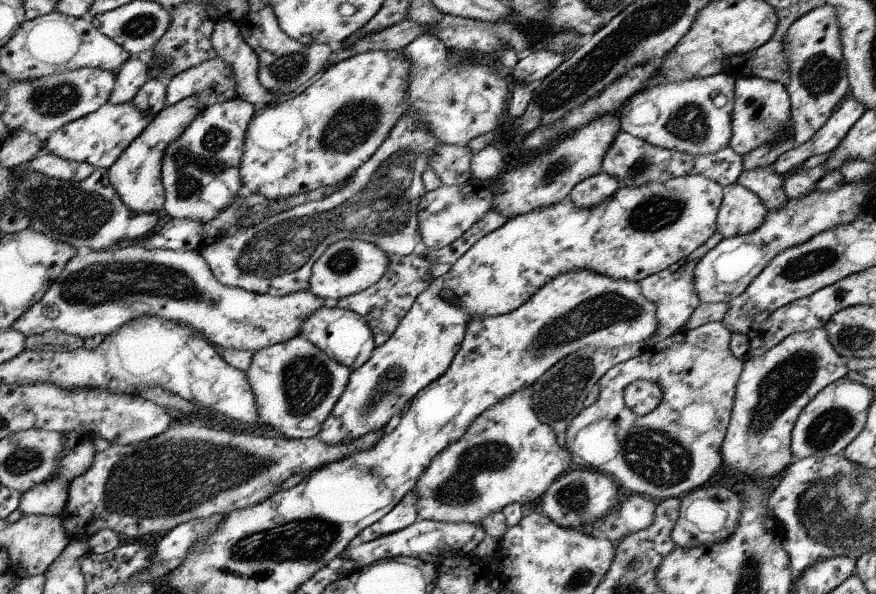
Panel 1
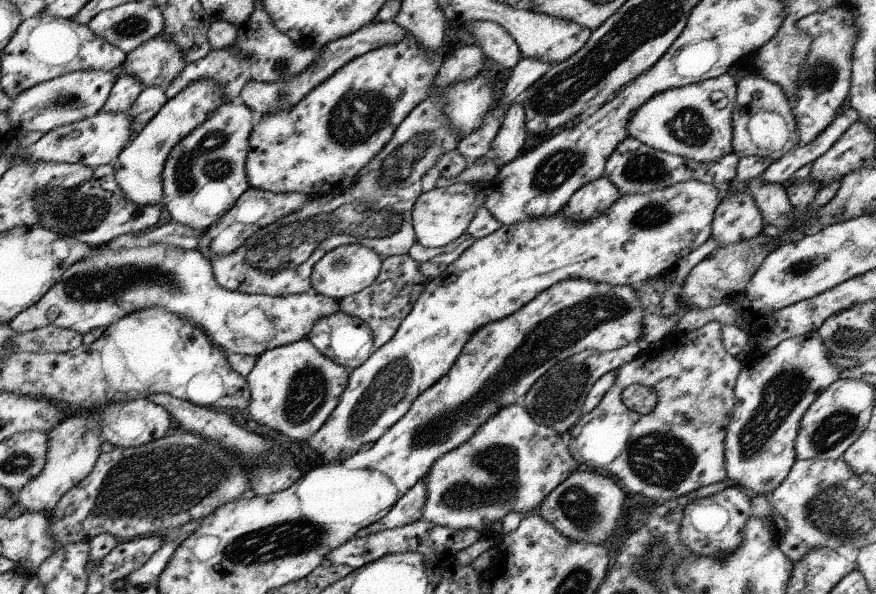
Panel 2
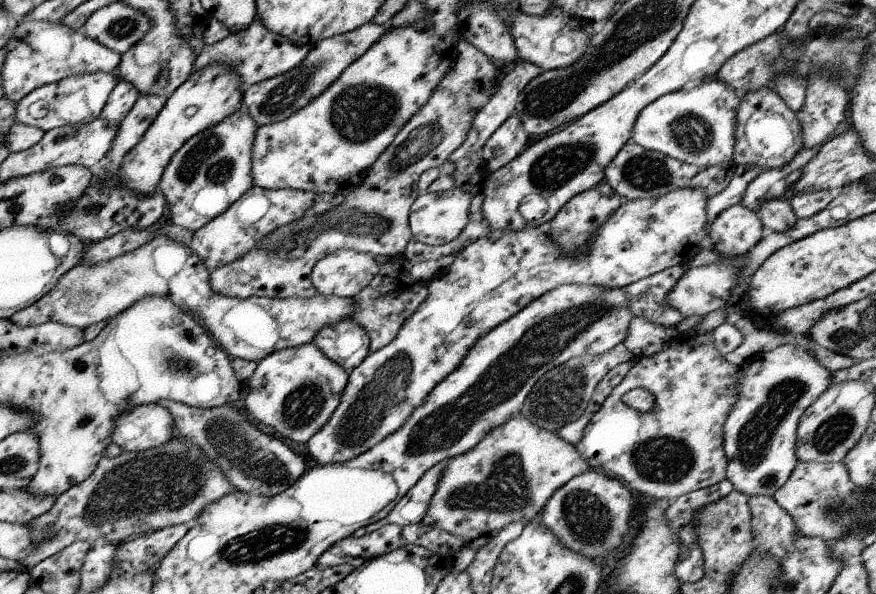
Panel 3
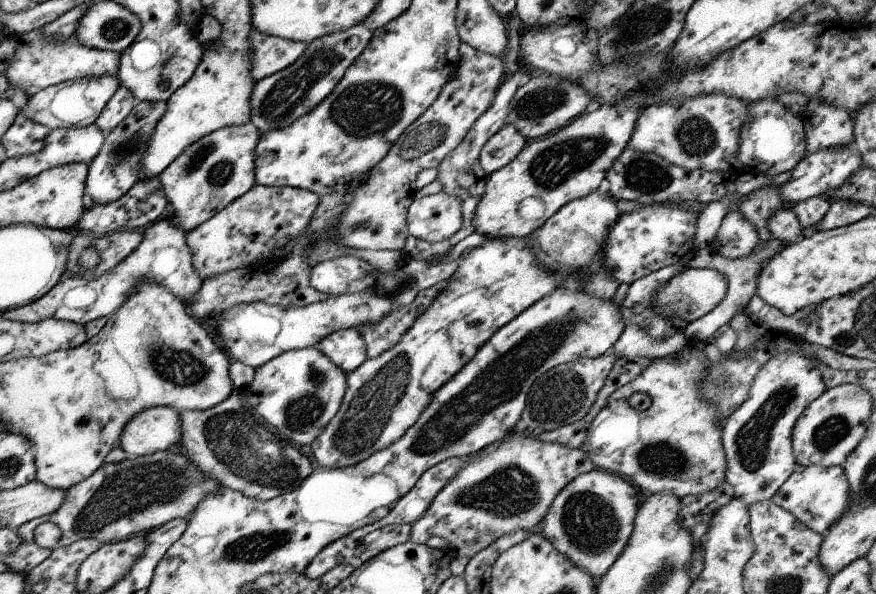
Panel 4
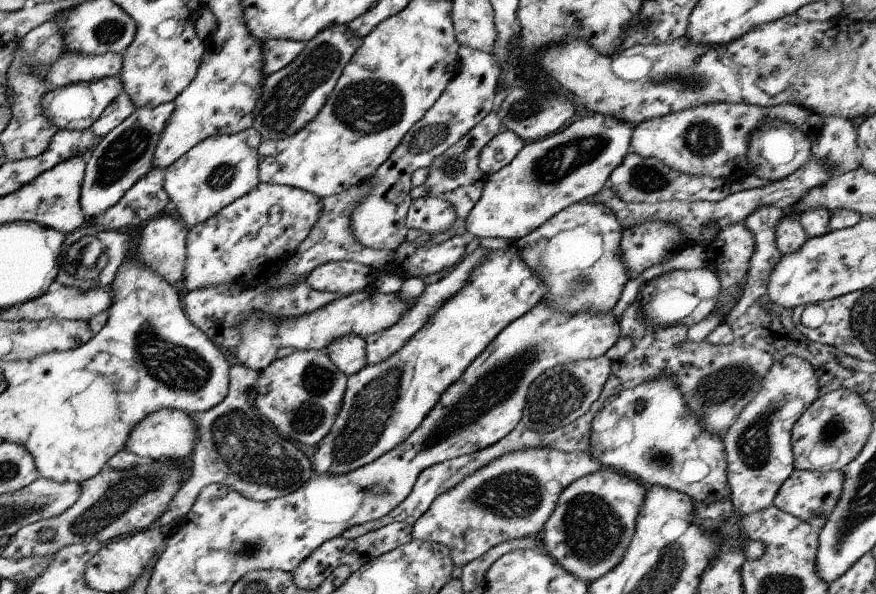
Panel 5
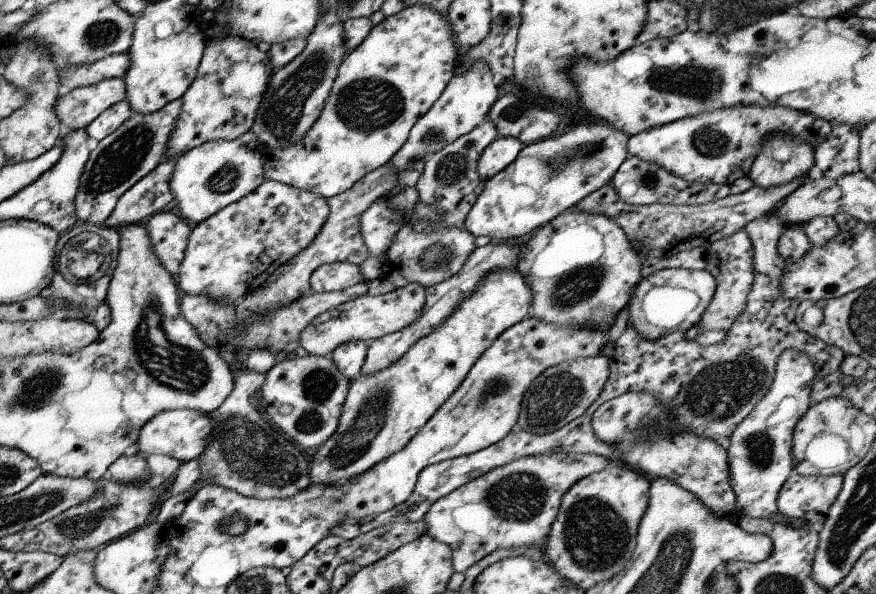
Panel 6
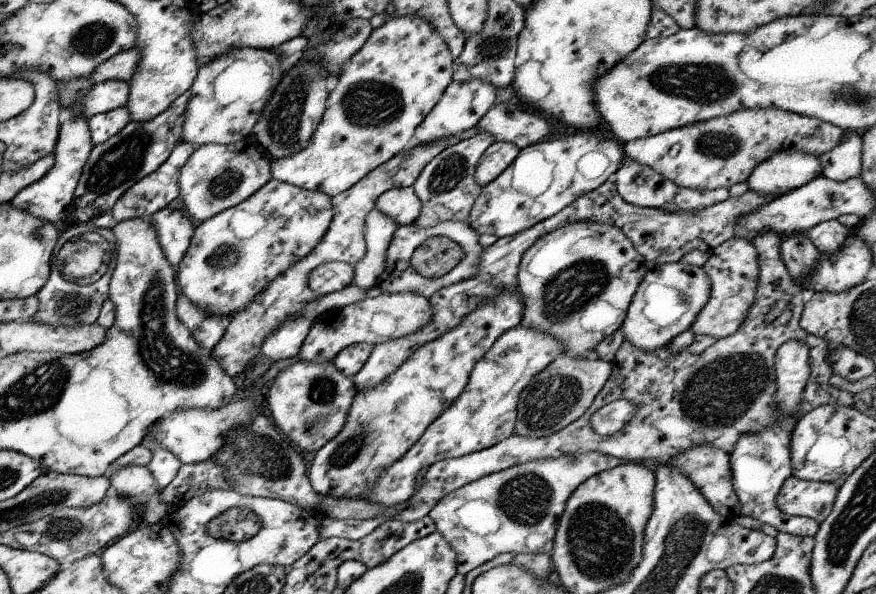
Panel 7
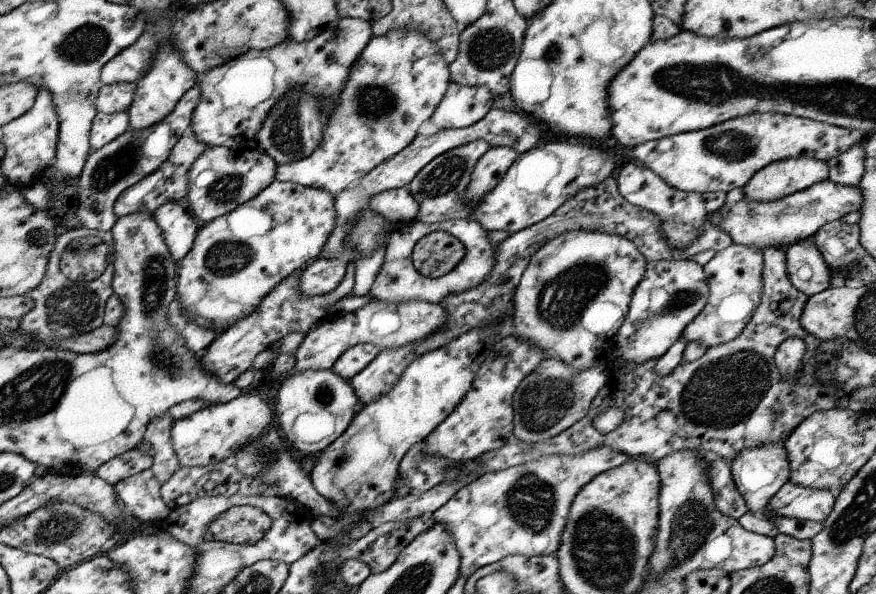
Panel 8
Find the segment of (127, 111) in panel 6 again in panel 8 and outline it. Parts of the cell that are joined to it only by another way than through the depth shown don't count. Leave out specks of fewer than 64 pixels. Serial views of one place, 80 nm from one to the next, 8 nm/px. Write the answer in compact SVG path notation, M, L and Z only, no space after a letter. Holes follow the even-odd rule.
M95 113L89 129L89 152L99 150L101 146L117 138L128 127L128 114L118 113Z

